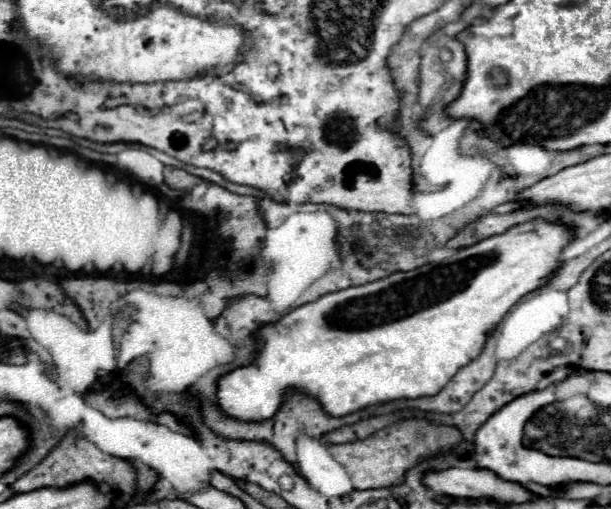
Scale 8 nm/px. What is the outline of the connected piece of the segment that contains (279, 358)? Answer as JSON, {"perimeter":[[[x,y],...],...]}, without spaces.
{"perimeter":[[[533,220],[533,222],[513,226],[513,228],[509,228],[507,232],[503,232],[499,236],[491,236],[487,240],[481,240],[475,246],[457,250],[453,256],[445,258],[439,264],[425,264],[425,266],[415,268],[411,272],[393,272],[391,276],[385,276],[381,280],[367,282],[367,284],[361,284],[361,286],[351,286],[351,288],[339,290],[339,292],[331,292],[331,294],[321,296],[315,302],[303,304],[303,306],[291,310],[289,314],[285,314],[279,322],[263,324],[261,328],[255,330],[253,336],[261,342],[261,348],[255,352],[253,360],[247,366],[235,368],[235,370],[223,374],[217,380],[217,402],[215,404],[231,418],[237,418],[237,420],[243,420],[243,422],[247,422],[247,420],[259,422],[259,420],[271,420],[271,416],[275,416],[275,412],[279,412],[279,408],[285,404],[285,400],[289,396],[289,390],[293,390],[301,396],[319,400],[319,404],[323,404],[323,412],[327,412],[327,416],[333,416],[333,418],[343,418],[343,416],[359,412],[367,406],[375,406],[375,404],[383,404],[383,402],[391,402],[391,400],[403,400],[403,398],[415,400],[419,396],[435,396],[451,380],[451,376],[455,376],[455,372],[459,368],[463,368],[465,364],[469,364],[471,360],[475,360],[479,356],[479,352],[483,350],[483,344],[487,340],[487,334],[499,324],[499,320],[509,312],[509,308],[519,298],[523,298],[527,292],[533,292],[535,288],[541,288],[547,282],[549,274],[555,272],[561,266],[559,256],[569,246],[571,240],[573,240],[573,230],[571,228],[565,228],[561,224],[551,224],[551,222],[545,222],[545,220]]]}

